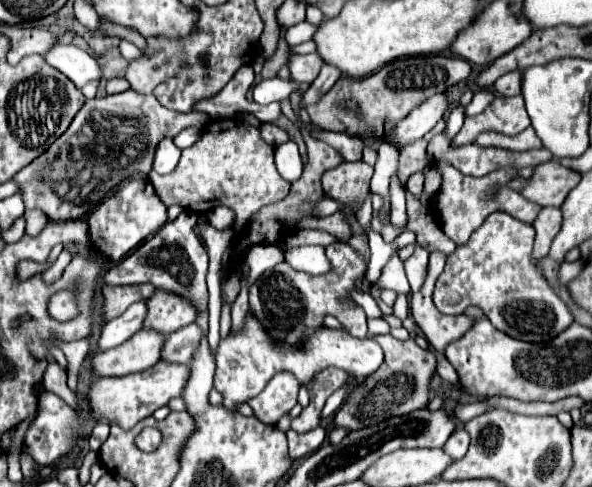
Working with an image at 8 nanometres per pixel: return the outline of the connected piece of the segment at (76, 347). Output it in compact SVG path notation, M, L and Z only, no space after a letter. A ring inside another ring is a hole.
M51 337L53 343L65 353L67 361L69 361L69 367L67 367L67 385L71 391L77 389L77 373L79 373L79 367L81 363L85 361L85 357L89 355L89 341L87 339L81 339L81 341L59 341L57 337Z

